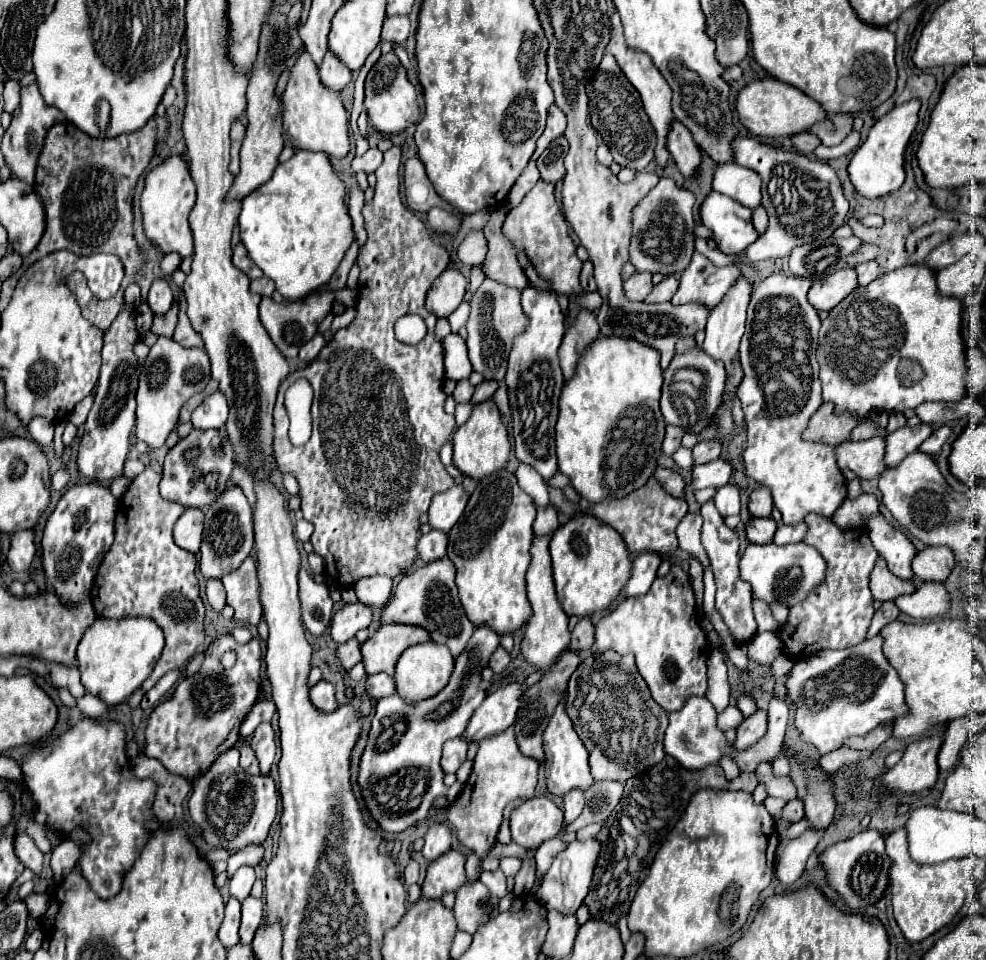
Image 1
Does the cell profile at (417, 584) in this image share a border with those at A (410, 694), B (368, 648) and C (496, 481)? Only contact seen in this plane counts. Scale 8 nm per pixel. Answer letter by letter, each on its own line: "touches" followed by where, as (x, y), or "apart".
A: touches (443, 645)
B: touches (411, 625)
C: touches (458, 591)

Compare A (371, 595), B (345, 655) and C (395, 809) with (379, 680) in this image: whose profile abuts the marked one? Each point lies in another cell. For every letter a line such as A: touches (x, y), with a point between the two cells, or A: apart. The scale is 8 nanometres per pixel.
A: apart
B: apart
C: touches (386, 697)

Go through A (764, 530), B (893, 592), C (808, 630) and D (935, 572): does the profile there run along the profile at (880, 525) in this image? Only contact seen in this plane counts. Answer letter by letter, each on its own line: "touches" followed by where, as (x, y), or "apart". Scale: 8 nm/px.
A: apart
B: touches (892, 571)
C: touches (871, 540)
D: touches (911, 566)

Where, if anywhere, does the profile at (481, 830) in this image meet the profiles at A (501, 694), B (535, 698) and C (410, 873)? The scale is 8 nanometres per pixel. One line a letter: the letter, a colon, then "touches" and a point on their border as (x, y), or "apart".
A: touches (496, 735)
B: touches (519, 748)
C: apart

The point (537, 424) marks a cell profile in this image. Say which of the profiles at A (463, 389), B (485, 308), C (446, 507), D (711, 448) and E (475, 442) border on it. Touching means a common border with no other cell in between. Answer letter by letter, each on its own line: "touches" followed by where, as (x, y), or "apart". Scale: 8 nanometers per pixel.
A: apart
B: touches (517, 334)
C: apart
D: apart
E: touches (510, 437)

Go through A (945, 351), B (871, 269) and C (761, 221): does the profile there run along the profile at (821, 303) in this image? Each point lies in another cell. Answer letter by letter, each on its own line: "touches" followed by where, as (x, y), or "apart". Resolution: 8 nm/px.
A: touches (843, 298)
B: touches (856, 275)
C: apart

